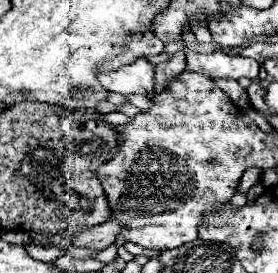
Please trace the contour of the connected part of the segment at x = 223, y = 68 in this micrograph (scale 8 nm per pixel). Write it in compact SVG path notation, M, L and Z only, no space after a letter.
M187 53L187 69L203 73L211 79L255 79L259 73L259 63L255 59L231 57L225 53Z

